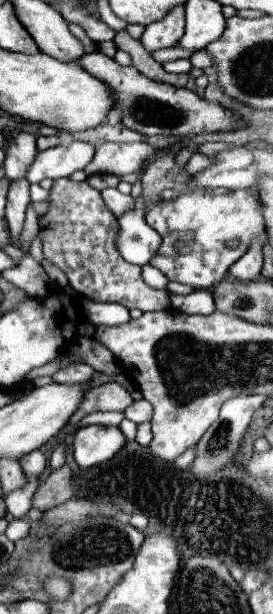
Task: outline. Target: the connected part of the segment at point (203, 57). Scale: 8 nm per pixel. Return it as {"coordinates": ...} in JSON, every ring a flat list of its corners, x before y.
{"coordinates":[[200,50,200,52,194,52,190,56,190,62,192,62,194,68,208,68,208,66,212,66,214,60,210,58,210,54,206,50]]}

